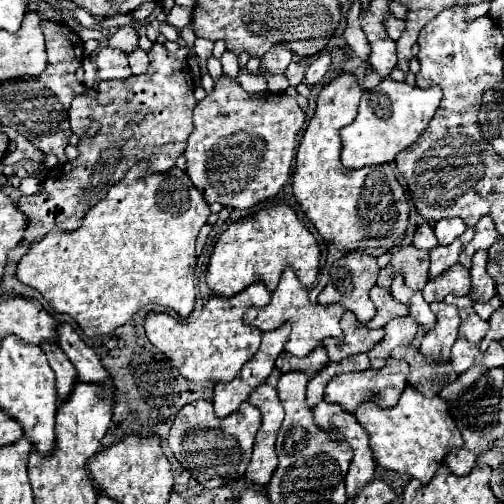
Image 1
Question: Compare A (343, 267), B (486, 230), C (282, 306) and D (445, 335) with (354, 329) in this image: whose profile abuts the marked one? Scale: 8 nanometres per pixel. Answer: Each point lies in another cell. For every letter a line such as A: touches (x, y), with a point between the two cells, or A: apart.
A: touches (355, 317)
B: apart
C: touches (340, 326)
D: apart

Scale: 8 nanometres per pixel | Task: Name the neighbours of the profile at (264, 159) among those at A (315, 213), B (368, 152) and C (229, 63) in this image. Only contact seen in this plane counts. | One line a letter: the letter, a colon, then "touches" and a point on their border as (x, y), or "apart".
A: touches (295, 155)
B: apart
C: touches (230, 76)

